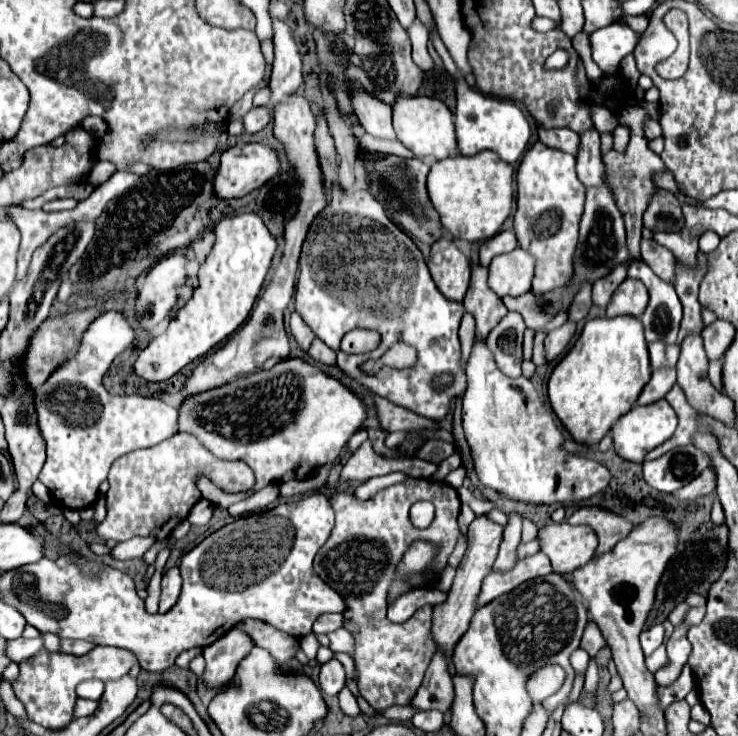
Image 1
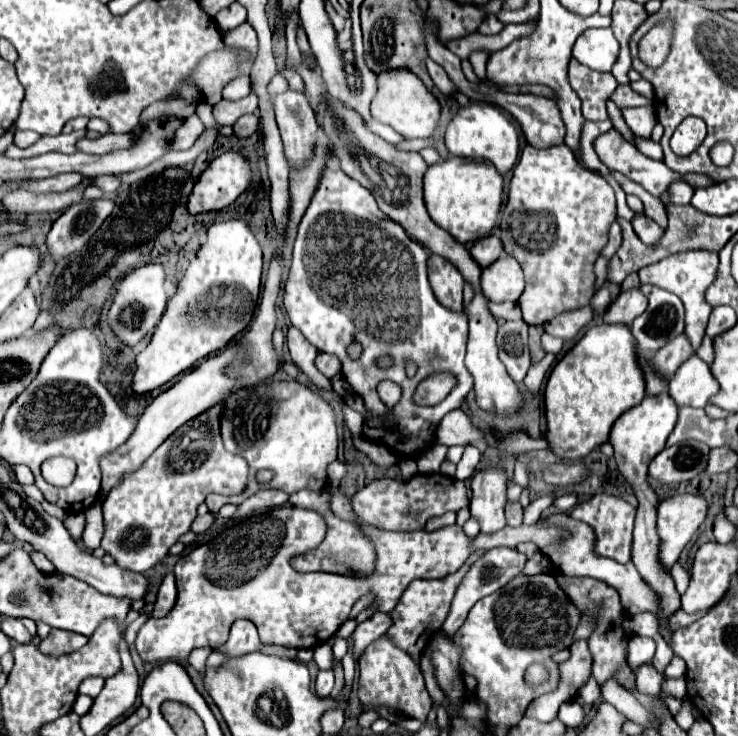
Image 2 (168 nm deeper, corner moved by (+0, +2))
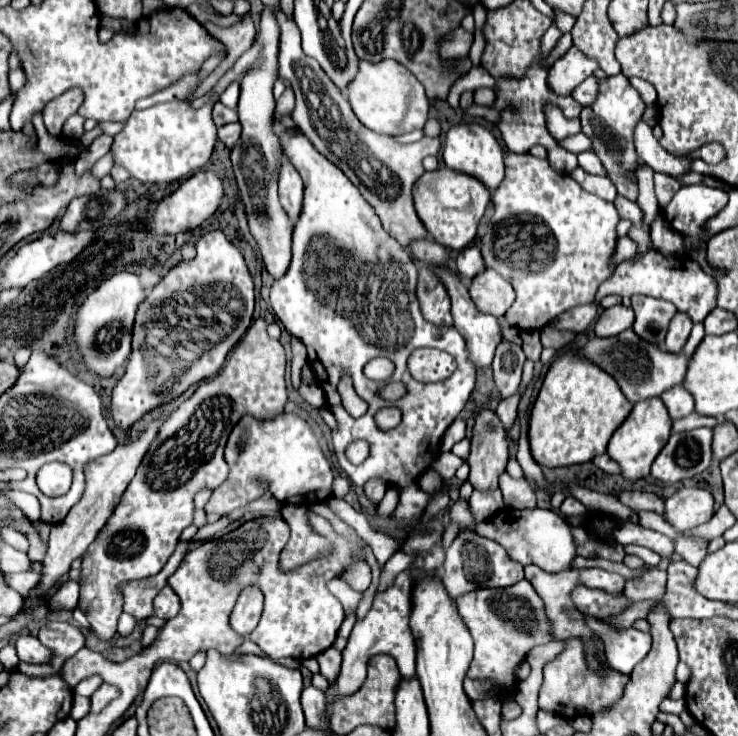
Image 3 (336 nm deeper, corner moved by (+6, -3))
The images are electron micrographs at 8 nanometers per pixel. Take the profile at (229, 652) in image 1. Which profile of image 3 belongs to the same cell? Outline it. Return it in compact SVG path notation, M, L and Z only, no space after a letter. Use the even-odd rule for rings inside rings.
M250 586L240 594L230 616L230 626L236 634L248 636L254 630L254 624L258 624L260 614L262 614L262 592Z

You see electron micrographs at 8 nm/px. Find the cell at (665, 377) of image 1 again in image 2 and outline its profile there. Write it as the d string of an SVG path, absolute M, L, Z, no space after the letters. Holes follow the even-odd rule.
M684 333L680 337L674 337L672 341L668 341L668 345L664 345L660 351L656 351L656 355L652 357L652 367L664 375L664 377L672 377L676 373L676 369L690 357L694 355L694 349L688 341L688 337L684 337Z

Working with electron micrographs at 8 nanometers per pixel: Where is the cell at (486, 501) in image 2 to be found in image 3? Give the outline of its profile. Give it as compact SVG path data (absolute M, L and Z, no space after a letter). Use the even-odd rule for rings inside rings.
M482 410L476 418L468 464L468 482L474 490L492 492L498 488L498 478L508 464L508 444L502 422L490 410Z

